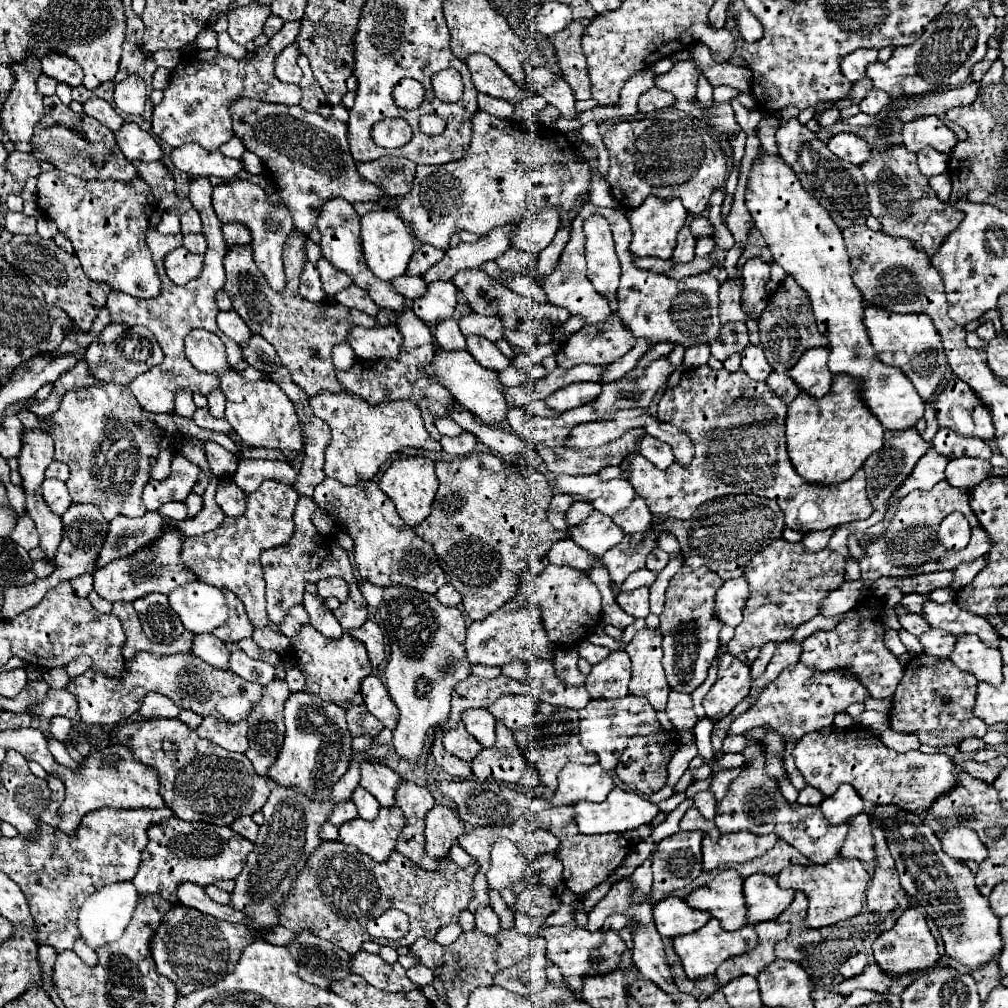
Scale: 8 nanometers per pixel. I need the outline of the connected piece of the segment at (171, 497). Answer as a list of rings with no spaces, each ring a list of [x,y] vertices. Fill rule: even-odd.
[[[180,453],[172,457],[172,473],[163,481],[150,479],[142,492],[142,501],[148,511],[158,511],[160,505],[170,501],[184,501],[198,481],[200,469],[196,463],[188,461]]]

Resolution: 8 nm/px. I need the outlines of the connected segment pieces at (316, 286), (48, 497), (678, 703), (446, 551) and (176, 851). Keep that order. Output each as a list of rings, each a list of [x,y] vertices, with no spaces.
[[[308,261],[302,267],[302,275],[300,275],[300,295],[312,303],[320,303],[326,295],[322,291],[322,281],[318,279],[318,271],[316,267]]]
[[[44,479],[42,491],[44,491],[44,501],[48,503],[48,507],[56,515],[62,515],[70,507],[70,503],[72,503],[66,485],[62,481],[58,481],[58,479]]]
[[[672,691],[668,697],[666,715],[668,715],[670,723],[674,725],[674,729],[678,729],[678,731],[692,729],[698,721],[694,715],[694,709],[692,709],[692,697],[686,693],[678,693],[678,691]]]
[[[472,453],[468,457],[438,461],[436,477],[440,485],[432,503],[432,513],[414,531],[432,545],[448,583],[462,595],[462,605],[468,617],[486,619],[492,611],[506,603],[506,599],[514,597],[514,589],[520,583],[518,575],[528,567],[528,559],[532,555],[544,557],[554,541],[570,537],[568,531],[554,529],[546,517],[550,499],[554,497],[554,487],[548,477],[534,467],[522,465],[522,471],[506,467],[506,461],[494,453]]]
[[[170,817],[148,829],[148,845],[142,851],[142,863],[132,879],[138,893],[160,893],[170,903],[178,905],[176,887],[190,881],[200,887],[212,885],[218,879],[236,879],[246,863],[246,855],[252,851],[252,843],[234,835],[230,827],[218,827],[210,823],[186,823]]]

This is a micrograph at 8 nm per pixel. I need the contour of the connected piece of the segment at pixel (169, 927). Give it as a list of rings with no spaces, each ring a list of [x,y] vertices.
[[[178,905],[178,907],[172,907],[164,915],[164,919],[158,925],[158,933],[154,931],[154,935],[150,937],[150,953],[156,963],[156,971],[160,975],[168,977],[176,985],[178,995],[188,995],[188,993],[198,991],[202,987],[210,987],[210,985],[218,983],[224,975],[232,973],[244,947],[250,945],[252,941],[254,941],[254,935],[250,933],[250,929],[244,927],[244,923],[226,923],[226,921],[208,917],[208,915],[202,915],[196,909],[188,909],[188,907]]]

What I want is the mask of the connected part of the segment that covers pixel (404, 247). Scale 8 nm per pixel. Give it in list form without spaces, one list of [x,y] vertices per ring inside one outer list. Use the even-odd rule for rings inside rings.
[[[390,209],[372,211],[360,219],[360,241],[362,241],[362,253],[366,265],[382,281],[390,281],[406,271],[406,265],[414,253],[414,243],[416,243],[406,223],[402,223],[398,213]]]

